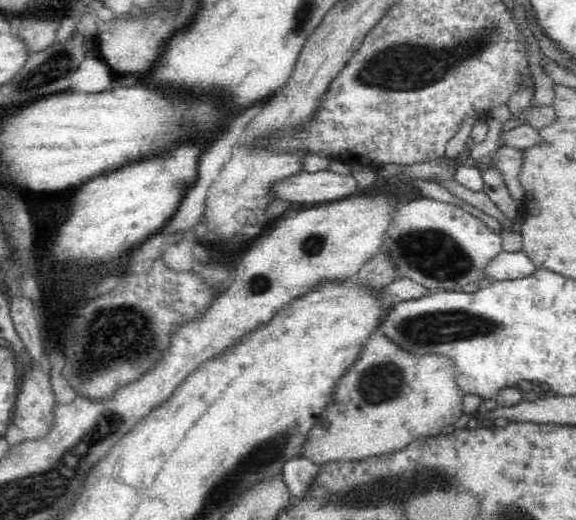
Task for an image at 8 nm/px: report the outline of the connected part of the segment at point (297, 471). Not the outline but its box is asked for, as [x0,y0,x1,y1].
[282,455,319,501]

